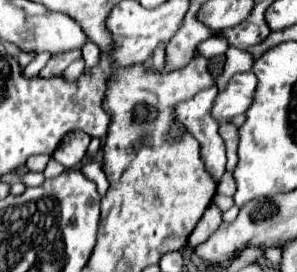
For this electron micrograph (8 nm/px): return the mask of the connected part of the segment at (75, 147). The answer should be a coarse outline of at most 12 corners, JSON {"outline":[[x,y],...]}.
{"outline":[[72,131],[53,153],[67,169],[81,165],[91,137]]}

